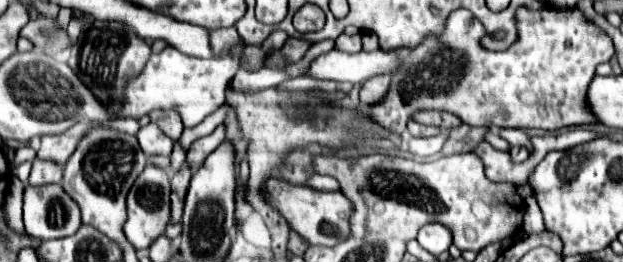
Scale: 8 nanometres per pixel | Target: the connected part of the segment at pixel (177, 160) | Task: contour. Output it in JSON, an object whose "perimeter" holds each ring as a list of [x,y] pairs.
{"perimeter":[[[175,142],[175,148],[173,148],[173,152],[171,152],[171,166],[169,166],[169,172],[179,172],[181,170],[181,166],[183,166],[183,162],[185,162],[185,150]]]}

